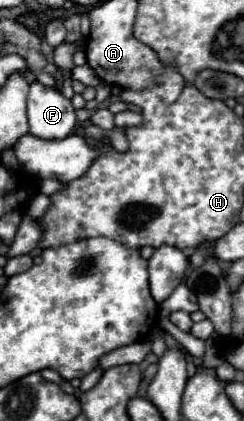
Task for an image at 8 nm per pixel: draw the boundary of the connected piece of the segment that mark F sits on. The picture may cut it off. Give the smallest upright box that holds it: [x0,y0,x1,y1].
[27,82,77,140]

